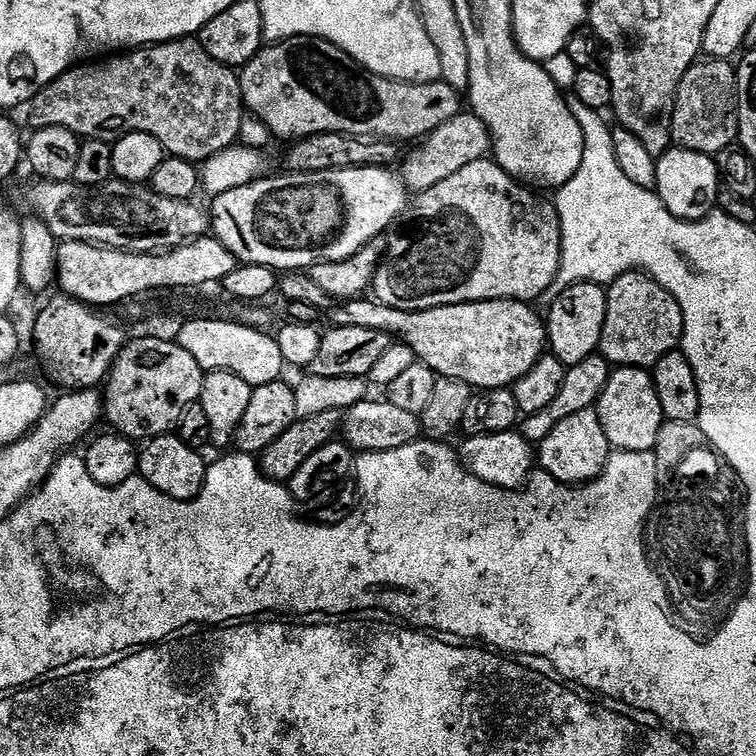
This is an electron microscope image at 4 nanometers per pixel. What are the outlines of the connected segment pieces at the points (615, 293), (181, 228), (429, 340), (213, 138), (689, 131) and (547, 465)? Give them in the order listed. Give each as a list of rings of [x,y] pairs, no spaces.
[[[627,272],[616,279],[613,284],[607,285],[606,291],[608,294],[606,322],[602,326],[598,352],[609,365],[651,370],[663,356],[680,348],[680,340],[684,336],[682,310],[676,299],[653,276],[649,276],[647,272]]]
[[[115,178],[108,180],[105,184],[98,186],[82,186],[75,182],[36,182],[36,185],[28,192],[28,204],[32,207],[31,215],[38,218],[48,227],[50,234],[54,234],[57,241],[63,242],[73,240],[74,242],[86,242],[87,244],[98,244],[106,248],[120,248],[124,252],[169,252],[171,248],[177,248],[183,244],[188,244],[200,236],[209,235],[210,216],[207,211],[204,212],[192,200],[175,200],[174,198],[162,198],[152,187],[144,184],[128,184],[125,180]]]
[[[357,298],[355,300],[346,300],[337,303],[335,307],[331,309],[330,315],[332,315],[332,321],[330,321],[331,327],[341,328],[342,326],[362,326],[366,330],[378,330],[379,332],[388,333],[389,337],[399,338],[403,343],[407,344],[408,349],[411,350],[413,357],[419,363],[430,366],[430,370],[436,372],[437,377],[446,380],[461,380],[466,382],[474,390],[487,390],[490,388],[507,388],[520,380],[527,372],[539,362],[540,358],[545,355],[546,352],[546,324],[536,312],[532,312],[533,305],[523,300],[483,300],[482,302],[466,302],[465,304],[451,304],[450,306],[438,306],[437,308],[431,308],[430,310],[422,310],[421,312],[407,312],[406,310],[394,310],[390,306],[385,304],[376,303],[372,298]]]
[[[196,38],[167,40],[164,44],[149,44],[142,48],[133,48],[123,54],[112,54],[107,58],[97,59],[95,62],[81,62],[76,67],[69,68],[67,72],[63,72],[57,80],[50,82],[43,88],[33,100],[28,101],[26,111],[28,111],[29,129],[32,130],[49,128],[50,126],[62,126],[84,140],[107,140],[109,142],[115,142],[121,136],[131,132],[141,132],[142,134],[150,134],[150,138],[158,138],[158,142],[162,142],[164,151],[168,156],[177,156],[183,160],[193,162],[206,161],[214,154],[233,147],[239,141],[240,127],[246,115],[237,69],[228,68],[222,62],[210,58],[210,54],[206,54],[206,50],[200,45],[199,39]]]
[[[697,59],[686,70],[672,111],[672,140],[679,147],[715,154],[733,147],[740,131],[736,117],[736,68],[728,60]]]
[[[591,407],[586,410],[578,410],[578,414],[570,414],[570,418],[562,418],[562,422],[558,422],[554,426],[554,430],[550,430],[550,434],[546,434],[546,438],[538,445],[538,464],[546,475],[555,478],[559,484],[579,486],[597,480],[604,473],[606,462],[612,457],[613,451],[612,443],[606,438],[606,430],[602,430],[599,414],[595,407]]]

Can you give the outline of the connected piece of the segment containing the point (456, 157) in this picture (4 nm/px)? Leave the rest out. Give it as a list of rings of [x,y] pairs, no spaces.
[[[470,110],[461,111],[450,122],[440,126],[421,143],[408,158],[401,163],[400,177],[411,193],[425,192],[445,178],[450,178],[464,166],[485,159],[491,151],[491,136],[485,123],[478,119]]]

